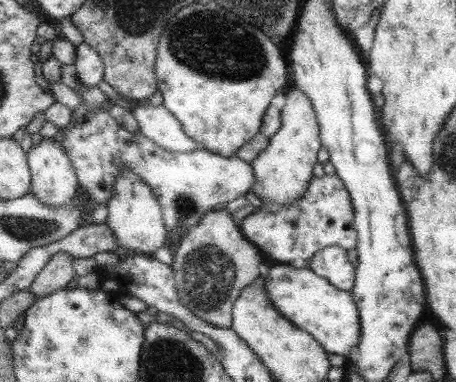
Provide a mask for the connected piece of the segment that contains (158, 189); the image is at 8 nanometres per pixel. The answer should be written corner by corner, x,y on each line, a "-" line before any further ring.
104,108
88,109
85,118
75,118
75,124
64,135
60,141
66,153
70,156
77,171
79,187
82,194
91,201
92,204
104,204
115,193
115,182
119,177
119,171
123,167
131,167
152,189
163,207
163,218
166,227
170,231
185,233
194,229
204,216
218,207
221,208
229,201
234,201
242,195
251,191
256,183
256,174
250,161
244,161
237,155
224,157
208,151
206,149
194,150
191,152
173,152
156,145
152,139
148,139
144,133
139,131
134,135
124,125
114,119

